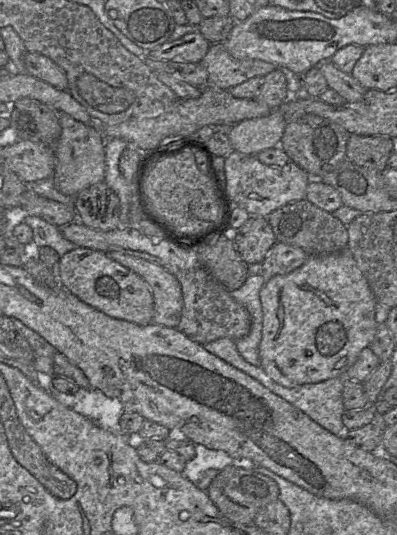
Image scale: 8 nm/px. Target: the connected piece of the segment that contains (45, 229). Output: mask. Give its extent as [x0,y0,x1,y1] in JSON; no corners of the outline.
[23,216,77,258]

